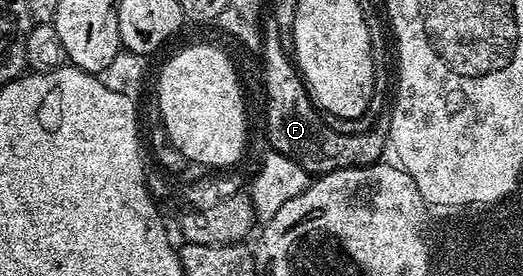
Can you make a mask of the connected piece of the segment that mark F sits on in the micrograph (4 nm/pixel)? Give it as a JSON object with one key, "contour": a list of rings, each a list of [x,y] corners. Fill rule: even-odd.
{"contour":[[[271,17],[265,18],[263,20],[262,84],[267,99],[267,146],[280,155],[290,157],[290,161],[302,165],[302,169],[306,169],[312,177],[329,175],[338,169],[368,167],[372,163],[381,162],[385,158],[384,150],[387,152],[390,147],[388,119],[377,118],[368,131],[358,133],[348,133],[344,129],[335,131],[330,124],[324,123],[325,116],[312,102],[310,91],[305,86],[305,76],[297,71],[293,56],[286,46],[285,36],[283,39],[280,35],[283,35],[282,28]]]}

